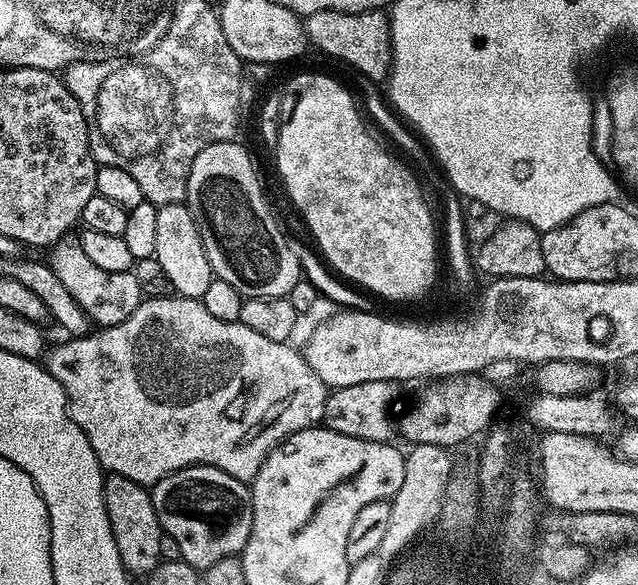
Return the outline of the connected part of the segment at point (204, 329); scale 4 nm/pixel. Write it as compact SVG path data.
M145 297L140 306L134 308L134 312L126 316L126 320L122 320L122 324L96 328L89 333L72 336L64 341L68 342L54 347L53 350L51 347L47 351L46 368L54 376L54 380L62 384L68 397L68 411L72 413L74 424L78 424L78 428L86 432L86 440L90 440L90 448L94 448L101 467L108 474L126 476L126 480L134 480L139 486L149 488L155 486L158 480L187 466L213 466L234 476L242 483L251 483L258 468L262 468L266 456L279 442L283 442L291 434L296 434L300 430L315 427L323 419L324 405L330 393L330 387L321 380L318 372L314 372L314 368L310 368L310 364L297 347L295 350L288 342L266 340L266 336L261 336L251 328L246 328L246 324L240 321L218 320L215 316L210 316L210 312L206 312L203 301L198 298Z

